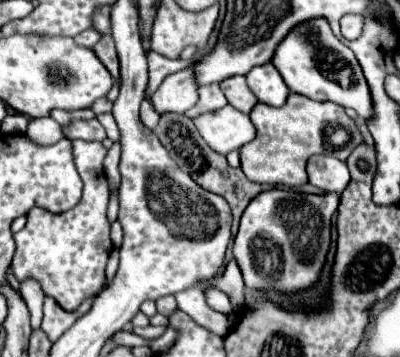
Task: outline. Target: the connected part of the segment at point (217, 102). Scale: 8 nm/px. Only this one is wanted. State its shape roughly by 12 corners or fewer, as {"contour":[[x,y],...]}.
{"contour":[[219,84],[199,86],[199,102],[185,114],[199,114],[227,106]]}

